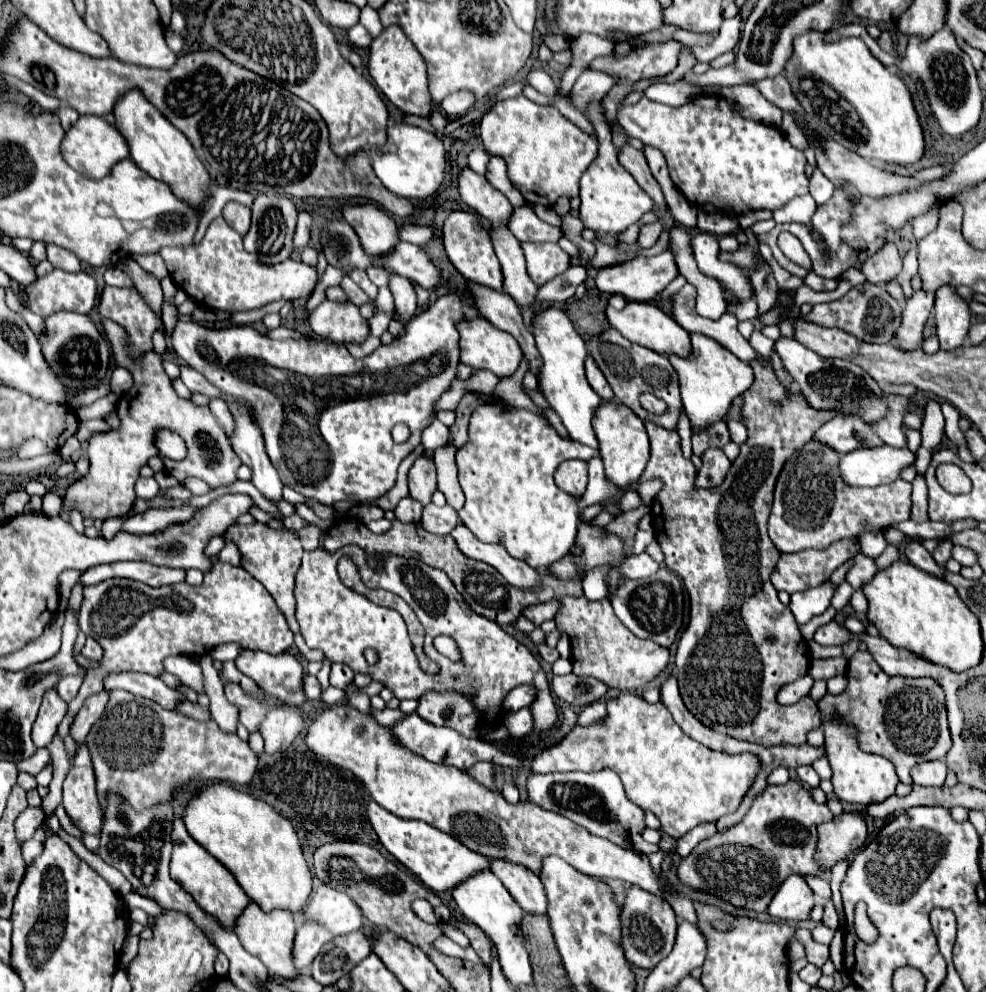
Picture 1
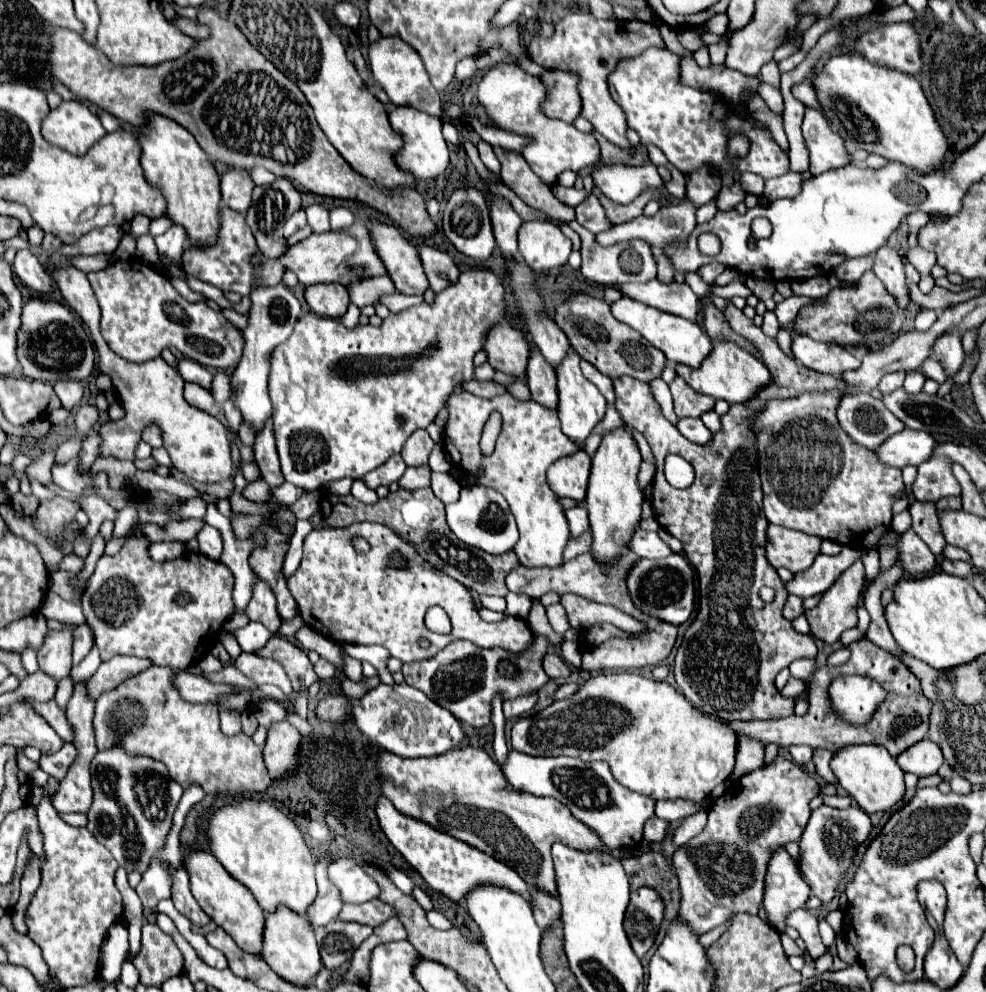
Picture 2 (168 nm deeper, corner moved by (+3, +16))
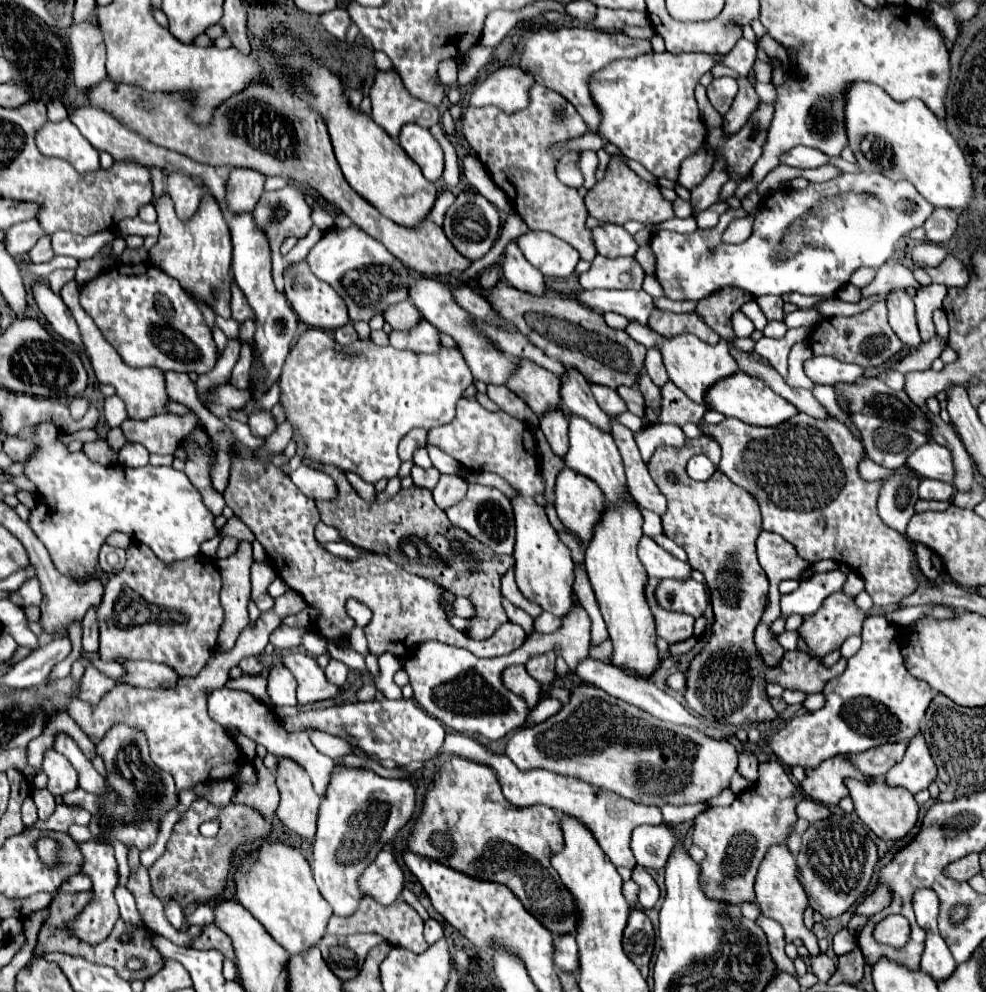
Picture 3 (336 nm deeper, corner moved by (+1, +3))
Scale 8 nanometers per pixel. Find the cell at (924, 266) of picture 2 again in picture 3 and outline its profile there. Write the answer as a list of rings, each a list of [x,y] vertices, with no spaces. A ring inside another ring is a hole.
[[[920,243],[918,247],[914,247],[912,251],[912,261],[916,269],[928,269],[928,267],[936,267],[940,265],[940,261],[946,257],[946,249],[934,243]]]

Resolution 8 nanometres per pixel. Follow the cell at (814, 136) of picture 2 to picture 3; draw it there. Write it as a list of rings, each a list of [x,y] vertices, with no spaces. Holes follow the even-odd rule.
[[[802,145],[790,149],[784,155],[780,157],[780,163],[786,163],[786,165],[798,167],[798,169],[818,169],[818,167],[830,163],[830,157],[824,157],[824,153],[820,153],[818,149],[808,149]]]

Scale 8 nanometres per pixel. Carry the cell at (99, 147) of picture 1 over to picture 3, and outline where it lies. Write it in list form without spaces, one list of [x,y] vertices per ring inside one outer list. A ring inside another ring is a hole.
[[[70,119],[60,123],[48,121],[38,133],[38,149],[48,157],[66,159],[78,173],[96,171],[98,163],[98,149],[78,133],[76,125]]]

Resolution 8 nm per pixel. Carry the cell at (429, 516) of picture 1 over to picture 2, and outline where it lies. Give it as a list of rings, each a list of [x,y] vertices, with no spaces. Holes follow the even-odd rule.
[[[432,472],[432,490],[444,504],[456,502],[458,496],[460,496],[460,488],[462,488],[460,482],[452,474]]]

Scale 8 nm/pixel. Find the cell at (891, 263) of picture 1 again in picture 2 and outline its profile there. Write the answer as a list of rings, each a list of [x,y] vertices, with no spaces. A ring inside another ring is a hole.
[[[882,246],[876,252],[874,258],[874,270],[872,270],[884,284],[884,288],[896,298],[900,308],[906,308],[910,298],[908,298],[908,284],[906,284],[906,274],[904,274],[904,262],[900,254],[892,248]]]

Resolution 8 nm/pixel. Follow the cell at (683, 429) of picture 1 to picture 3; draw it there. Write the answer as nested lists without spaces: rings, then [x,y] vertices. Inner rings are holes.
[[[648,349],[648,355],[646,355],[646,373],[652,377],[652,381],[662,387],[666,385],[670,379],[666,375],[666,369],[664,369],[664,363],[662,363],[662,357],[658,353],[658,349]]]

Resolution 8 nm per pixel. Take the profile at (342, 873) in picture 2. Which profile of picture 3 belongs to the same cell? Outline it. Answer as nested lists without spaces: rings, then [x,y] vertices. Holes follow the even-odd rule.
[[[390,847],[382,849],[372,865],[360,875],[362,897],[372,897],[380,905],[392,905],[404,887],[404,875],[394,861]]]

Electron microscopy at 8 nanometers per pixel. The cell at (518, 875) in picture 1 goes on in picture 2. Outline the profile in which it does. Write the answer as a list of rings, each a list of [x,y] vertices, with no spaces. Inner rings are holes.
[[[534,890],[532,892],[532,904],[534,904],[534,918],[540,926],[540,930],[548,930],[552,926],[560,926],[562,920],[560,920],[560,914],[562,914],[562,908],[560,908],[560,902],[552,896],[546,896],[544,892],[538,892]]]

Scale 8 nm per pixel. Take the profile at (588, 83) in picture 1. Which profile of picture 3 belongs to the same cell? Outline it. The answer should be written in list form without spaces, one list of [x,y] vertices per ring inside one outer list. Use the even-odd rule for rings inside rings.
[[[534,83],[530,89],[530,99],[528,109],[514,115],[506,115],[492,105],[480,109],[468,107],[462,117],[462,133],[470,149],[490,173],[492,181],[508,195],[530,229],[556,235],[578,249],[580,259],[592,261],[596,257],[596,247],[590,239],[590,229],[586,227],[588,211],[584,207],[584,199],[576,189],[570,189],[558,181],[554,173],[556,159],[550,155],[552,143],[584,135],[586,125],[572,103],[560,97],[560,93],[544,89],[544,85]]]

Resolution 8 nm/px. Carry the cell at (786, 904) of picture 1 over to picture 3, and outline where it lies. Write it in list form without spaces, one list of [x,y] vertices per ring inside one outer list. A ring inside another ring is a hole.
[[[774,845],[768,849],[768,855],[760,863],[754,889],[756,889],[756,899],[760,903],[762,913],[782,925],[786,943],[792,943],[794,939],[802,939],[806,949],[810,951],[810,955],[820,953],[814,933],[810,933],[802,923],[802,915],[804,915],[804,909],[808,907],[808,899],[806,899],[806,893],[804,893],[798,877],[796,877],[796,859],[792,857],[792,853],[788,851],[786,845]]]

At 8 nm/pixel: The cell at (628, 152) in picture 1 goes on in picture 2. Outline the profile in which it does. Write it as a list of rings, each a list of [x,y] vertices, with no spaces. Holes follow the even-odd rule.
[[[570,12],[560,22],[554,24],[554,34],[544,38],[542,34],[534,34],[528,44],[528,56],[542,66],[544,70],[564,70],[578,76],[578,92],[582,98],[582,116],[610,142],[628,148],[626,140],[626,116],[622,116],[622,108],[614,104],[608,88],[606,76],[614,70],[618,60],[624,56],[638,56],[650,46],[664,46],[658,26],[640,20],[596,20],[588,12]]]

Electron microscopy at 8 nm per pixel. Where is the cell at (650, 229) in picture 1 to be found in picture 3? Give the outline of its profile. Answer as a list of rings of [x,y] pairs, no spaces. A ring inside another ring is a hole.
[[[618,155],[612,157],[610,165],[608,165],[608,171],[606,171],[606,177],[596,183],[584,197],[586,201],[586,209],[588,213],[598,219],[598,221],[608,221],[608,223],[616,223],[616,225],[624,225],[628,221],[638,221],[638,219],[672,219],[674,217],[674,211],[672,211],[672,203],[666,201],[658,187],[652,185],[650,181],[638,177],[632,169],[628,169]]]

